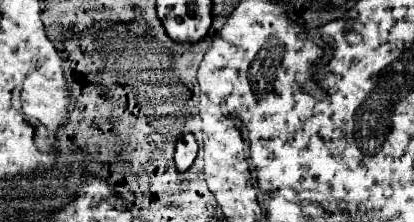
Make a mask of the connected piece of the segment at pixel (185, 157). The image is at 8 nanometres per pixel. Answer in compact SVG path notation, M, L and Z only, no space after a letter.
M185 134L179 142L177 142L177 150L175 150L175 164L179 172L185 172L193 166L193 160L197 156L197 142L193 138L193 134Z

